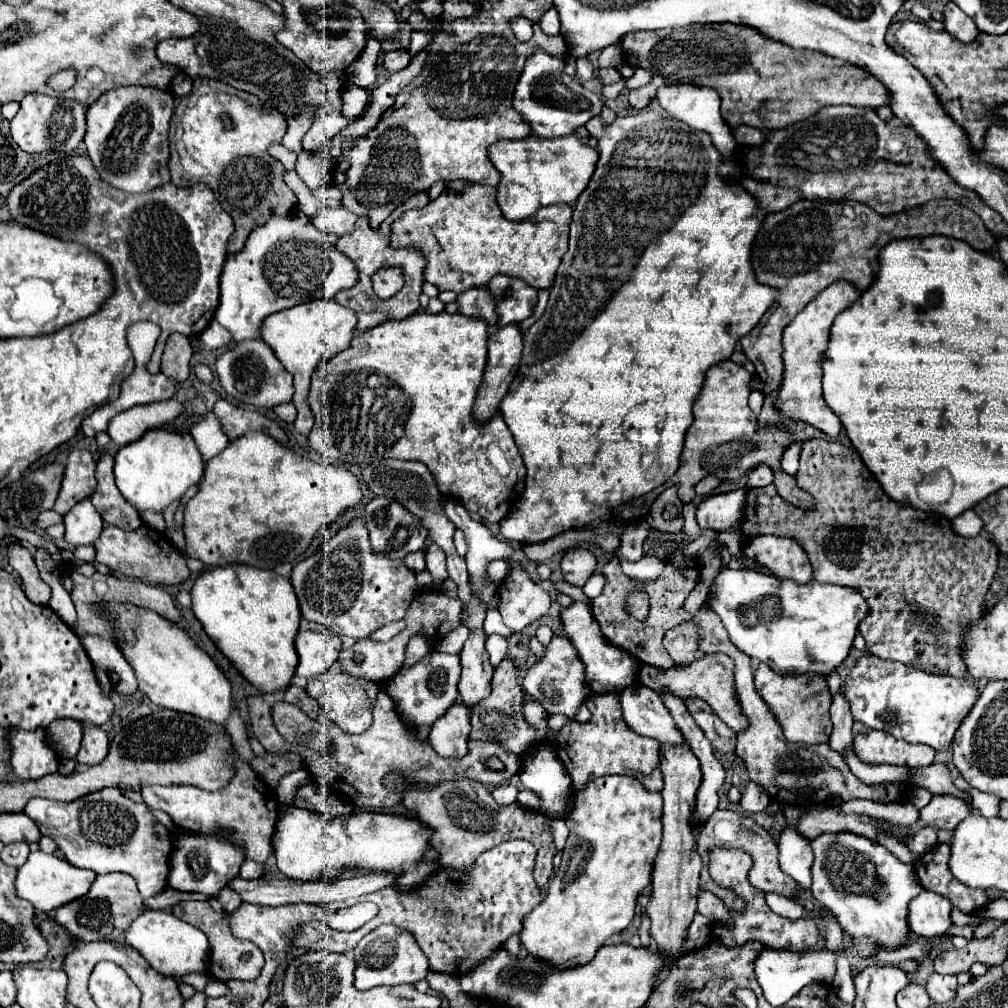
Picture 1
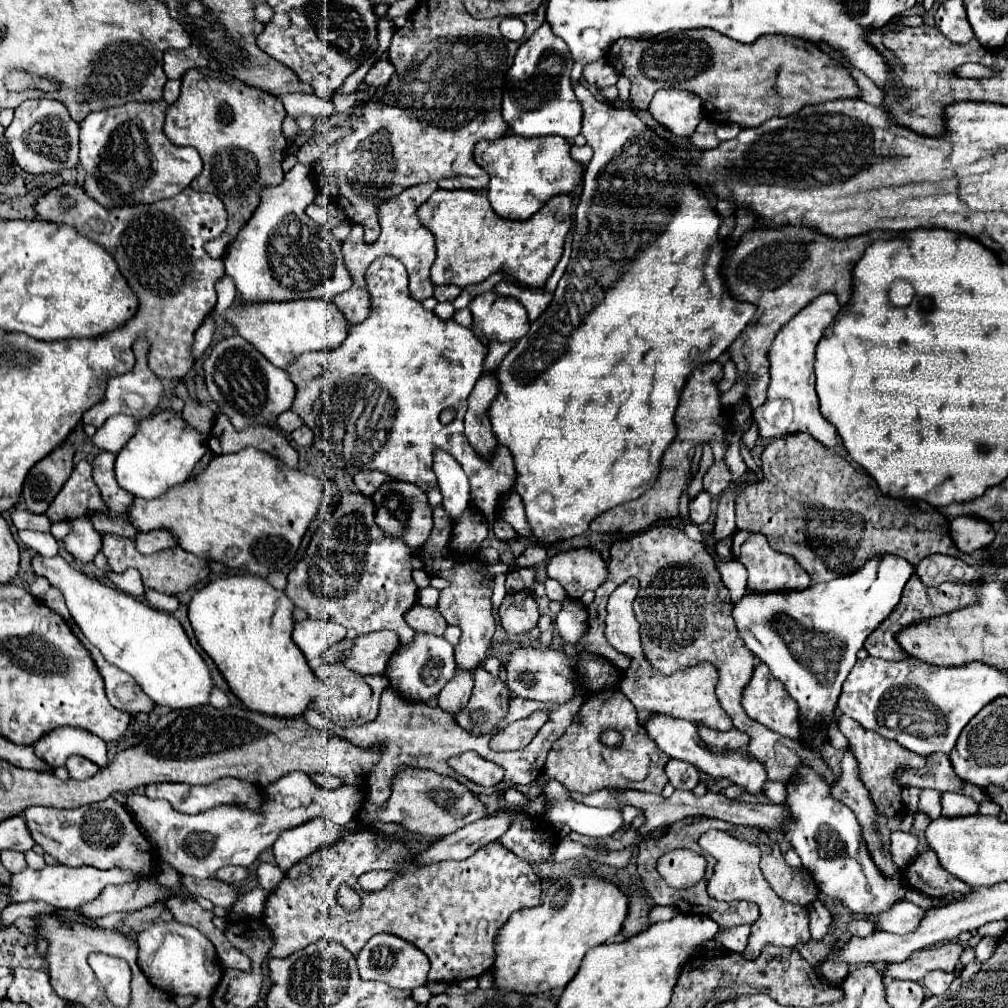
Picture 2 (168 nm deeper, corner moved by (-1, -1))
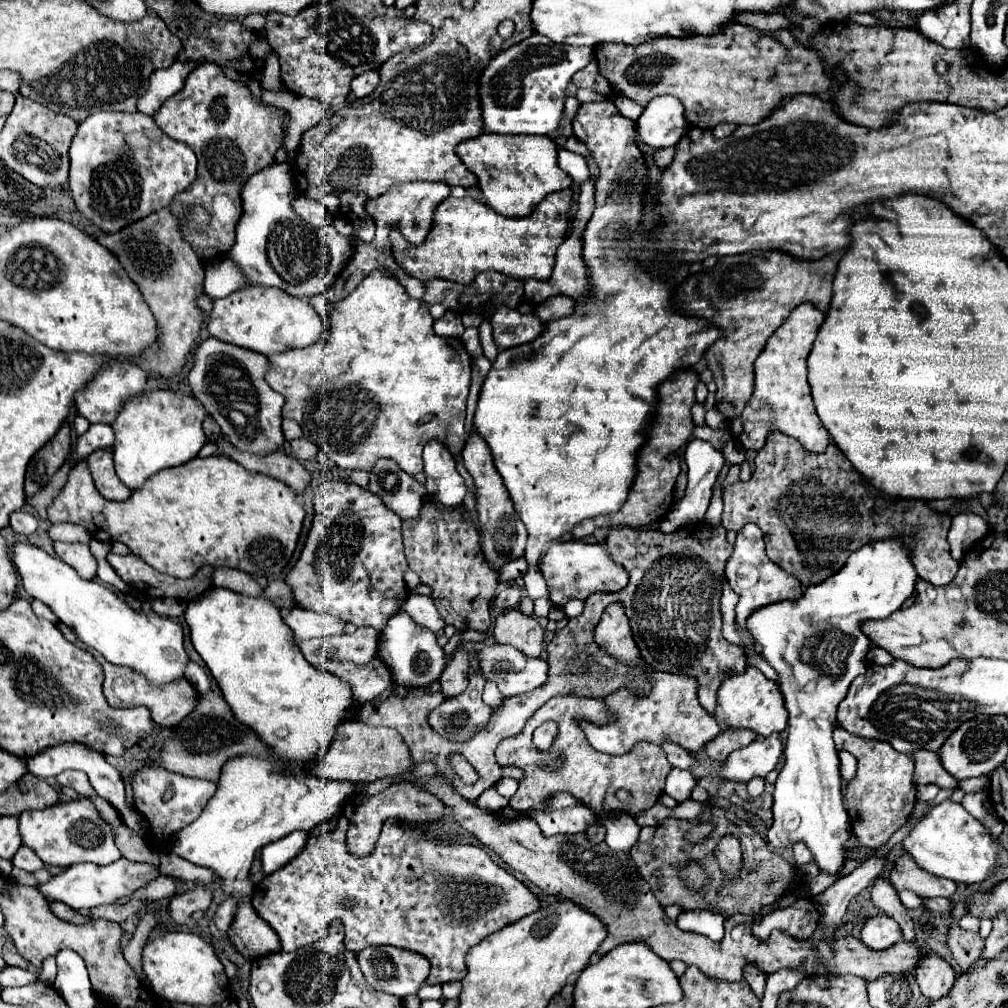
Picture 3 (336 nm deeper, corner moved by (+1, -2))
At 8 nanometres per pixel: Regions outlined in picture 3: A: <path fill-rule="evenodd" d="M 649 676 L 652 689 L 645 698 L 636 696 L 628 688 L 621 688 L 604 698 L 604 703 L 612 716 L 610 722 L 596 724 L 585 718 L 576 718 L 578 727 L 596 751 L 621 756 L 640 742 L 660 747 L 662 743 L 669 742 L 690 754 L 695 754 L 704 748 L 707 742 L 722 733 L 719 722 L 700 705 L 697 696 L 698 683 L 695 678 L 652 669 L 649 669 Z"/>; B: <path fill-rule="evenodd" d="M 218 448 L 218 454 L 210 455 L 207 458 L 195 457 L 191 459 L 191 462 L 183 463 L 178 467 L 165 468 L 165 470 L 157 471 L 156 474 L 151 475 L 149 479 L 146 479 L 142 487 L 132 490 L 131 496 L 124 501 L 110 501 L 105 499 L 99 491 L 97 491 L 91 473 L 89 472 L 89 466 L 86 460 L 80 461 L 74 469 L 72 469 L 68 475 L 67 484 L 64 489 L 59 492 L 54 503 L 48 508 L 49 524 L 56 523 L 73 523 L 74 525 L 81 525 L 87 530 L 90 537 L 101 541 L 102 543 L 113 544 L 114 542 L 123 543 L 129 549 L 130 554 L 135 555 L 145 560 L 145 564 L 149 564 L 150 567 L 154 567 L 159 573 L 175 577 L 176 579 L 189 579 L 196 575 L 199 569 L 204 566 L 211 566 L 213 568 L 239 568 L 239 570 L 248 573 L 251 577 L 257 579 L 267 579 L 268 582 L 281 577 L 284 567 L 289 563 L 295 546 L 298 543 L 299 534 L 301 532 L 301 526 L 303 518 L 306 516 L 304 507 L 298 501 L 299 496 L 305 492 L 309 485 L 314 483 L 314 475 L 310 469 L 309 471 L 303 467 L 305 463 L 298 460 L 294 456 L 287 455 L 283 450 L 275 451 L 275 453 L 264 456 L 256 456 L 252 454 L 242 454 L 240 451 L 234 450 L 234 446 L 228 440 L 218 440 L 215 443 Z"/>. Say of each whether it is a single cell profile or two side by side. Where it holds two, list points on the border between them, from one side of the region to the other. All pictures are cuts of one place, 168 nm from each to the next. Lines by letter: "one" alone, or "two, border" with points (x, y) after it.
A: one
B: two, border (218, 454), (221, 453), (229, 456), (246, 470), (265, 474), (283, 482), (298, 496)

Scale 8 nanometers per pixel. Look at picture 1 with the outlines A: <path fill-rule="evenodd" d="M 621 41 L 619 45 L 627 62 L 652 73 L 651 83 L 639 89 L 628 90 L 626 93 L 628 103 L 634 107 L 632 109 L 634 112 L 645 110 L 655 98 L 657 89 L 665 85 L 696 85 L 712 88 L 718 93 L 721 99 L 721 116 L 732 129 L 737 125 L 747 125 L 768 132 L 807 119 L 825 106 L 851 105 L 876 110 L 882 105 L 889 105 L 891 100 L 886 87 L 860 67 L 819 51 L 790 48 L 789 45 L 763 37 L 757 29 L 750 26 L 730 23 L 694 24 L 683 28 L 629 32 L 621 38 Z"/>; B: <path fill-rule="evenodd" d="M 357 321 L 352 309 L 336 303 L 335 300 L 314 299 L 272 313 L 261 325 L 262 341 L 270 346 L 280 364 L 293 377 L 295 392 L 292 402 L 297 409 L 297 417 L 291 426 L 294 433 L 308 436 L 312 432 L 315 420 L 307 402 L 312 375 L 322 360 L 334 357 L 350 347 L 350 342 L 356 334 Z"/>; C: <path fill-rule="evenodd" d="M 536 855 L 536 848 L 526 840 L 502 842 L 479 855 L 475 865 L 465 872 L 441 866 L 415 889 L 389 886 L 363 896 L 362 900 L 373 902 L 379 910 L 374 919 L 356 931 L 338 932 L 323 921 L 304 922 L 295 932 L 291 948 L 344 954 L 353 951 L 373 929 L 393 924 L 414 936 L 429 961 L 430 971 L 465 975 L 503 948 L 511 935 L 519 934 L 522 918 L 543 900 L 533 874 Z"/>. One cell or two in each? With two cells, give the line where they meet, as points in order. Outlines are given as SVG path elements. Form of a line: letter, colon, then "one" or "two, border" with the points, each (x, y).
A: one
B: one
C: one

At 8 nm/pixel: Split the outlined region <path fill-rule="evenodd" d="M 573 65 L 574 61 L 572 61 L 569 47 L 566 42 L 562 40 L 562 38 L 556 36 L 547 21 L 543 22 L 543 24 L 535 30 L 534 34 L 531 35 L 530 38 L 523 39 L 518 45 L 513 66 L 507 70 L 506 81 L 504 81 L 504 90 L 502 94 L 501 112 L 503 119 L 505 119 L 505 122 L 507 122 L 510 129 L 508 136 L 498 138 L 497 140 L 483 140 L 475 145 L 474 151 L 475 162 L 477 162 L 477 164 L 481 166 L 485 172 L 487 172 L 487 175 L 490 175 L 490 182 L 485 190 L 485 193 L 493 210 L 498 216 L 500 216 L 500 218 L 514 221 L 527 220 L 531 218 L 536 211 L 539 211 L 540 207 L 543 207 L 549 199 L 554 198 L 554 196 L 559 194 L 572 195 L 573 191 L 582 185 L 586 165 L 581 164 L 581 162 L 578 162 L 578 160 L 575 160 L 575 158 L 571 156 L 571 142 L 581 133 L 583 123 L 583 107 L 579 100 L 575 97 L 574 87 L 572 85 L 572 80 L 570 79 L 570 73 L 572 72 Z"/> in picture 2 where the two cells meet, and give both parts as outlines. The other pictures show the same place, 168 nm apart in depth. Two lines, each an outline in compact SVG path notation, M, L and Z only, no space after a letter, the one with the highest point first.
M543 22L530 38L523 39L513 61L513 66L507 70L506 81L502 94L502 116L509 126L510 133L527 138L543 136L562 136L572 142L582 130L583 107L575 97L570 73L574 61L566 42L556 36L550 24Z
M510 132L504 138L477 143L475 162L490 175L485 193L495 213L507 220L524 221L554 196L572 195L582 185L586 165L571 156L571 145L562 136L527 138Z

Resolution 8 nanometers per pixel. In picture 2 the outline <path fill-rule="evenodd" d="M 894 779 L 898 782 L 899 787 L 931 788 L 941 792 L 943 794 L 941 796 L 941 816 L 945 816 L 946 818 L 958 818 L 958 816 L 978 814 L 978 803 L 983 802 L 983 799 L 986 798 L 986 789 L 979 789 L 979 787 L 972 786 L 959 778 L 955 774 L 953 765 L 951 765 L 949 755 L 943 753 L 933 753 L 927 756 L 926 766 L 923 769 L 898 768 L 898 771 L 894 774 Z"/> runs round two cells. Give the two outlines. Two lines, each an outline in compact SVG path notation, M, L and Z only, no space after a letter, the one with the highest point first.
M933 753L926 757L926 766L923 769L900 767L894 774L899 787L931 788L938 792L956 792L969 796L975 802L983 802L986 798L986 789L979 789L959 778L955 774L949 755Z
M944 792L941 796L941 816L946 818L958 818L978 814L979 805L973 798L956 792Z

